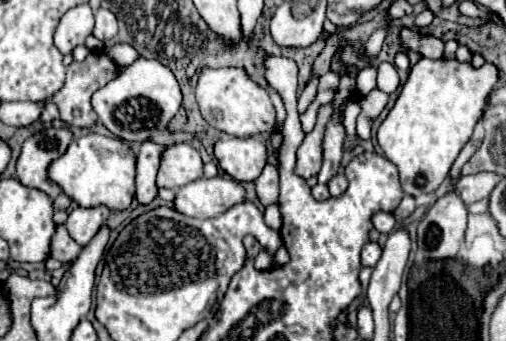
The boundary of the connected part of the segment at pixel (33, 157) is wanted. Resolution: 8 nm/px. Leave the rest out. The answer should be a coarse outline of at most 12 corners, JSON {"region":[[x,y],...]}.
{"region":[[45,126],[25,140],[17,178],[57,198],[47,166],[71,144],[67,128]]}

